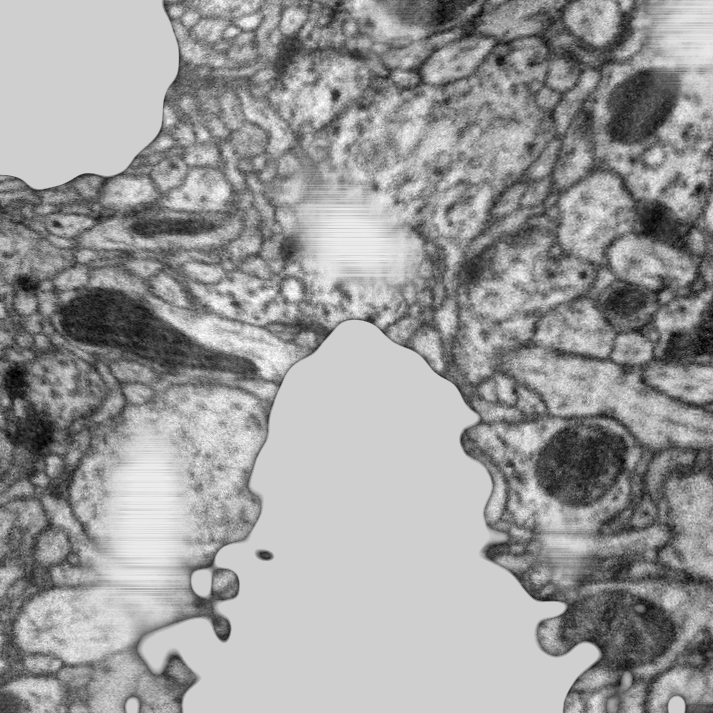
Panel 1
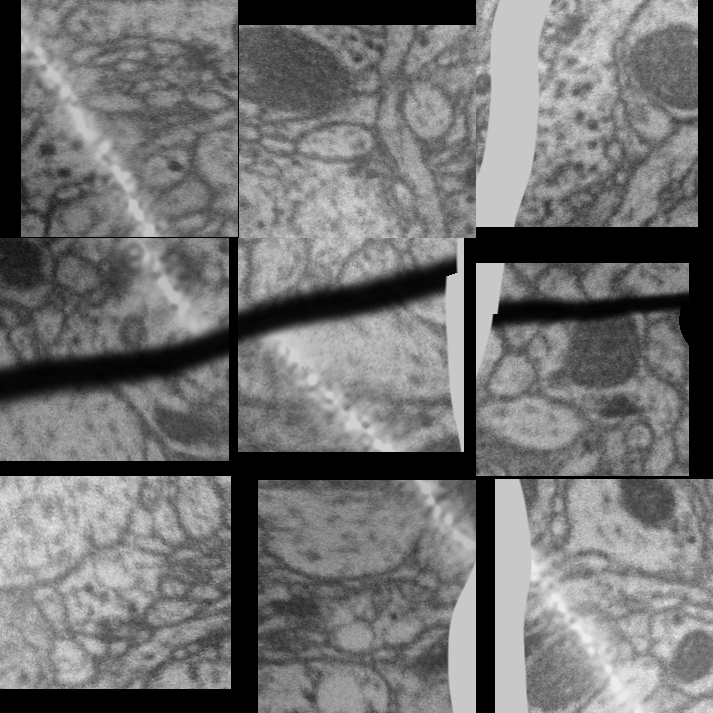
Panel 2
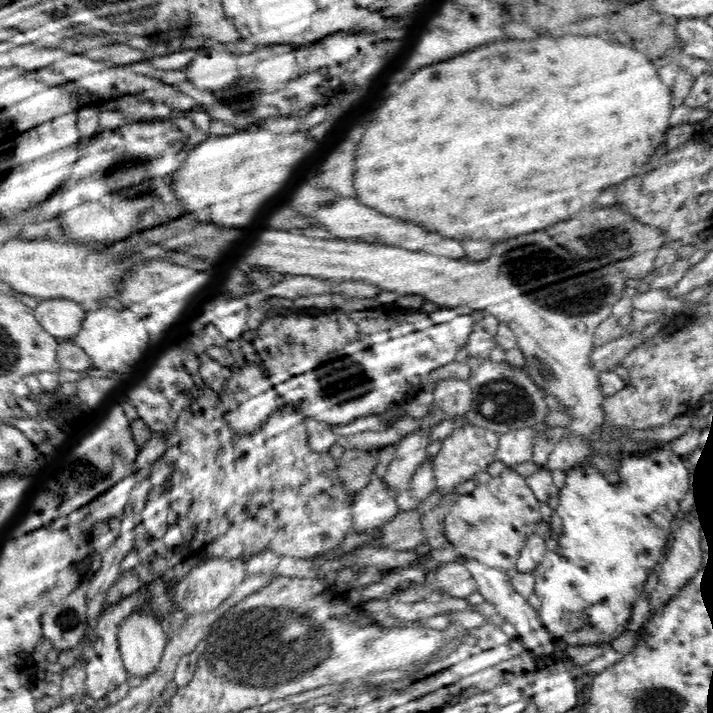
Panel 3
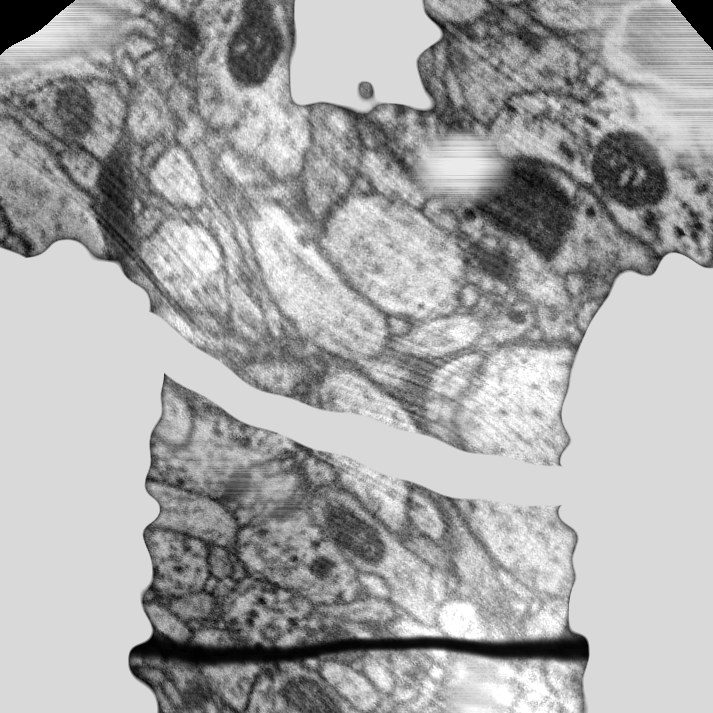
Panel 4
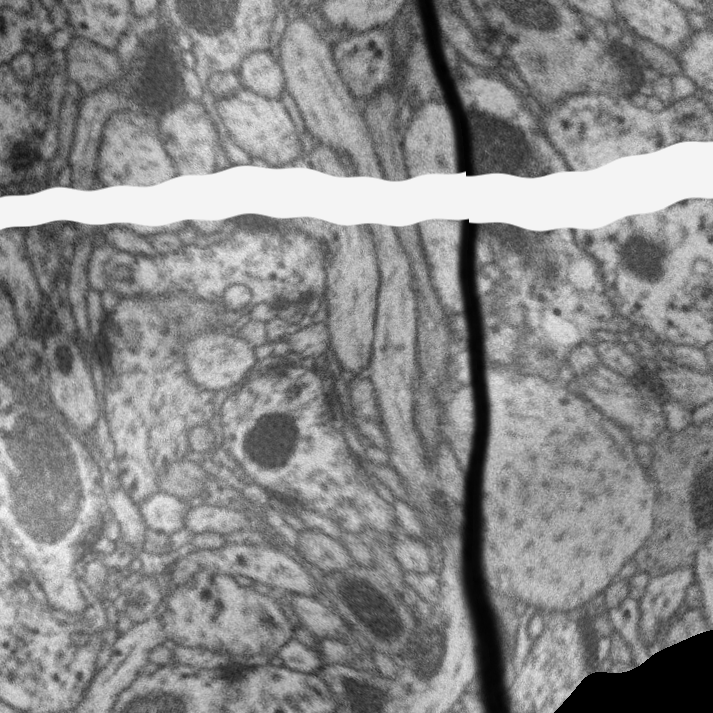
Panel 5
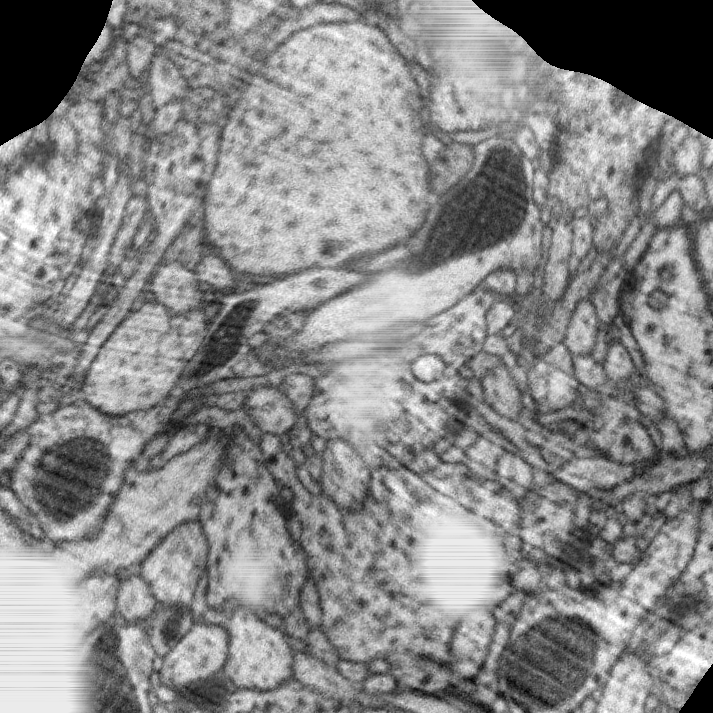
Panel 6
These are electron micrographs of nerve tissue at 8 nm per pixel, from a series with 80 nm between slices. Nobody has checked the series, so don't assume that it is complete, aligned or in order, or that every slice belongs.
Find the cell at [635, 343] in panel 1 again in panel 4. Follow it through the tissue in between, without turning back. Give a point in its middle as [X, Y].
[177, 177]

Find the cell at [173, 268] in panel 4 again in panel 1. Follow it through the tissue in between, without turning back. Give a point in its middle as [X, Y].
[575, 328]

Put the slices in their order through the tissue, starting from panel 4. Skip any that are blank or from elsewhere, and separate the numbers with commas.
4, 5, 3, 2, 6, 1

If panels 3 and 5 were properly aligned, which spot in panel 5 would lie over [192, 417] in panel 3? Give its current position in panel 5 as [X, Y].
[207, 306]

